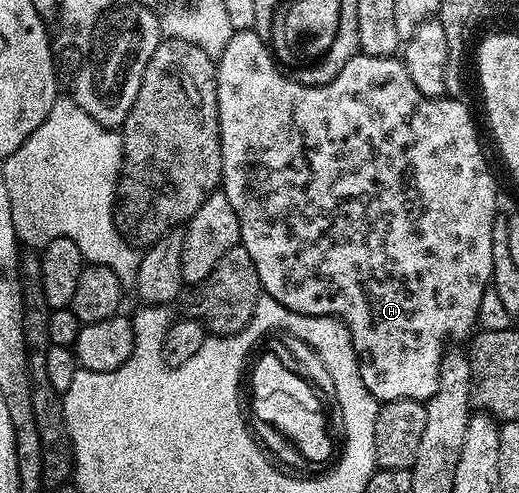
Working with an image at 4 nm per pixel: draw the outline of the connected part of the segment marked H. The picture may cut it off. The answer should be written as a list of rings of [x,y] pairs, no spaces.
[[[256,30],[234,31],[220,58],[216,60],[217,108],[219,109],[219,125],[221,126],[220,190],[225,192],[227,201],[231,201],[231,209],[235,209],[235,217],[239,217],[240,246],[245,247],[247,253],[251,253],[251,261],[255,261],[255,273],[259,273],[262,292],[270,295],[275,301],[279,301],[279,305],[283,305],[295,313],[331,315],[335,319],[344,321],[349,330],[349,340],[353,342],[353,348],[357,354],[357,364],[359,365],[359,373],[363,377],[363,385],[367,385],[367,389],[377,399],[378,404],[399,401],[400,399],[414,399],[420,403],[425,403],[435,393],[435,389],[439,389],[439,365],[447,350],[445,342],[448,339],[466,338],[465,340],[468,340],[474,334],[475,328],[478,326],[477,310],[479,309],[479,301],[483,301],[483,293],[490,290],[493,278],[493,258],[489,252],[489,245],[491,242],[491,225],[499,218],[499,211],[497,211],[497,183],[493,180],[492,173],[489,172],[489,163],[485,160],[484,153],[481,152],[481,143],[477,140],[477,127],[473,124],[473,115],[460,103],[462,101],[460,98],[442,97],[432,99],[423,93],[419,93],[419,85],[414,85],[411,76],[407,74],[404,62],[397,57],[371,57],[370,55],[358,53],[351,57],[351,61],[347,61],[347,65],[343,65],[343,69],[339,69],[339,73],[335,78],[327,81],[327,85],[308,87],[295,82],[292,77],[285,76],[284,79],[281,76],[283,74],[282,68],[275,62],[271,51],[269,55],[269,51],[265,47],[268,47],[266,40],[261,39]]]

